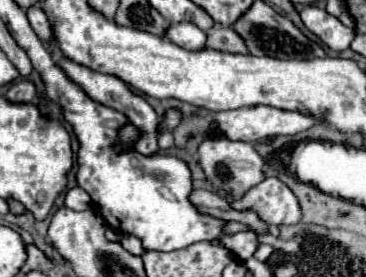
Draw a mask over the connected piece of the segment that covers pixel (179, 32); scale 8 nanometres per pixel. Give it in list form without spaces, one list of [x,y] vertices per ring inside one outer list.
[[[180,22],[180,24],[170,24],[170,30],[166,30],[166,38],[186,50],[202,50],[206,48],[206,34],[190,24],[190,22]]]

